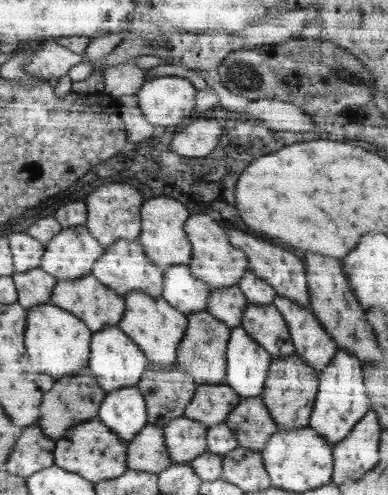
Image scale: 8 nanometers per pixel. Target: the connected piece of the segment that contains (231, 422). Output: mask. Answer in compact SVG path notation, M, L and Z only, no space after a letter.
M260 396L241 398L225 420L238 440L238 446L261 452L272 435L278 434L279 426L272 420L267 405Z

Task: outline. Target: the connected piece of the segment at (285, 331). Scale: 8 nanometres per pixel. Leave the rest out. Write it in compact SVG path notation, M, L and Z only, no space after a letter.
M248 304L241 326L271 354L273 362L294 354L295 346L287 321L274 304Z

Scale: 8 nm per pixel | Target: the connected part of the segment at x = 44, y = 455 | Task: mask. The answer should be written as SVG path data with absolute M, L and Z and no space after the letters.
M38 426L26 428L24 436L20 436L20 444L16 444L16 452L12 452L12 460L8 460L6 472L25 479L50 468L54 465L54 447L55 441L44 436Z

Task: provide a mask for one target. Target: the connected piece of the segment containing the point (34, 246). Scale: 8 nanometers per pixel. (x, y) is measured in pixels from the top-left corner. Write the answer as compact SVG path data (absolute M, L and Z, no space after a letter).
M12 232L9 246L12 252L13 274L21 274L40 267L45 247L24 233Z

